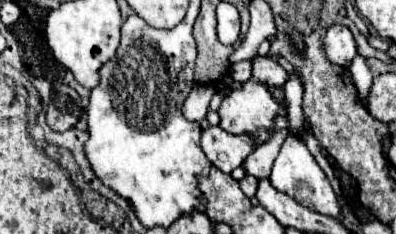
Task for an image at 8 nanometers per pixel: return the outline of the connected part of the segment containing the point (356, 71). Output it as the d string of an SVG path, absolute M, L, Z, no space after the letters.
M356 56L354 60L352 60L352 64L350 64L350 76L352 76L352 82L354 82L354 86L358 88L358 94L362 96L362 100L368 96L368 86L370 86L370 82L372 82L372 72L370 72L370 68L368 68L368 64L366 64L366 58L362 58L362 56Z

